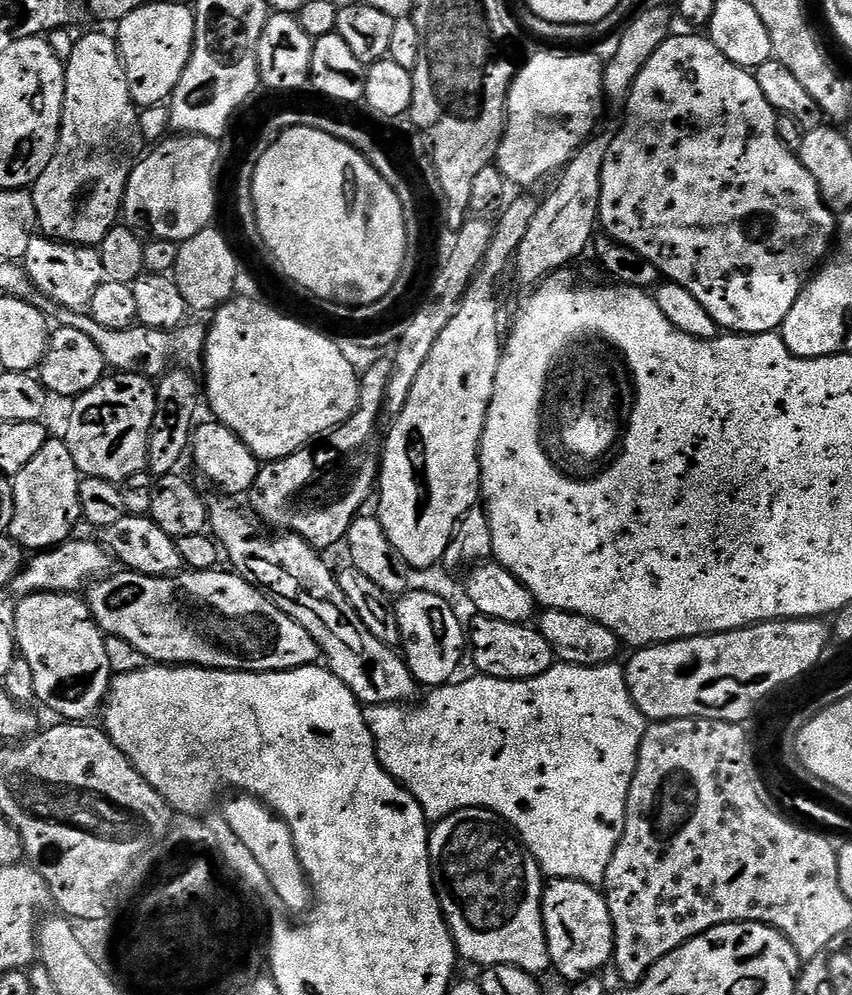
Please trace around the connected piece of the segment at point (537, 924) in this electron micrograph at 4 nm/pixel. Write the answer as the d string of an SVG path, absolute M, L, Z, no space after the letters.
M463 808L445 820L435 821L428 834L428 858L432 862L432 880L436 884L440 909L452 931L456 951L463 959L465 956L470 963L479 966L518 966L518 970L526 970L534 977L552 968L542 918L545 877L536 859L513 835L501 816L495 816L488 808Z

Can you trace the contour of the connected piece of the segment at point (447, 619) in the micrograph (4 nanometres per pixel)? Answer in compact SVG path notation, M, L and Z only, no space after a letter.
M409 590L395 601L398 630L400 631L399 647L408 669L417 685L428 684L429 689L439 688L441 684L449 683L457 675L460 663L466 660L466 628L460 625L456 612L436 592L415 592Z

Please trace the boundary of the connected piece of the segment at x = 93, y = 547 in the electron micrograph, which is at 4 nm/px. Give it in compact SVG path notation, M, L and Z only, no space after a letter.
M69 538L64 543L47 551L37 551L20 569L17 576L12 579L10 592L13 592L16 598L33 596L39 592L76 594L87 589L89 584L103 580L113 571L114 557L103 544L95 539L92 539L93 541L76 539Z

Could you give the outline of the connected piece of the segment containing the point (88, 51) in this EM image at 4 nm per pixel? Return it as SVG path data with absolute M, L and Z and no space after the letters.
M88 32L84 37L77 39L73 46L73 54L64 65L64 77L66 78L66 94L64 95L64 109L62 110L62 122L60 123L60 137L56 153L50 158L46 170L35 182L31 189L36 207L36 223L39 231L45 236L51 236L53 240L62 240L66 244L83 244L85 246L98 246L110 234L112 228L117 227L118 221L122 216L124 206L124 191L128 185L128 179L134 167L134 155L132 156L132 147L136 140L141 139L140 121L138 119L138 106L132 100L130 86L128 85L128 75L124 69L124 61L120 59L120 50L115 39L112 40L104 32Z

